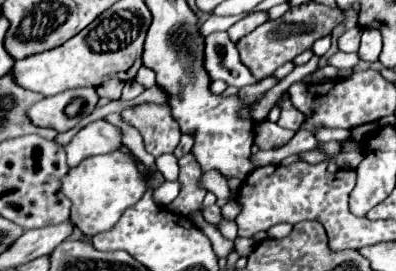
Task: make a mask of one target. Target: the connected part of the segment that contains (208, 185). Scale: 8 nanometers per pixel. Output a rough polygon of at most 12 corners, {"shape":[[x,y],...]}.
{"shape":[[203,172],[199,186],[221,200],[233,200],[221,172]]}

